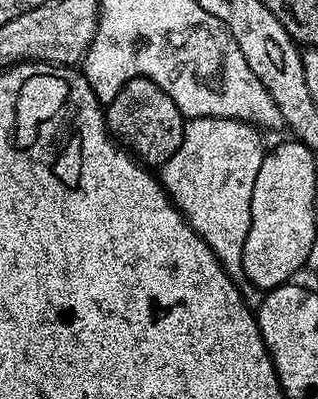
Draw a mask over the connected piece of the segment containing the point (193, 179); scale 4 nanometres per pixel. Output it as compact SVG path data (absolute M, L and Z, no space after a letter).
M191 118L184 128L180 148L160 168L160 181L171 203L178 207L204 244L212 248L251 308L261 304L263 295L263 291L248 281L242 267L244 240L250 227L252 184L256 184L256 172L260 172L264 153L257 132L251 123L235 118Z

